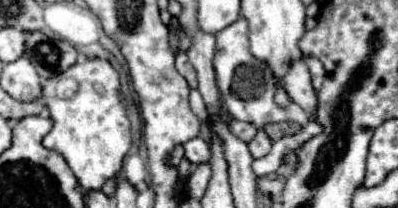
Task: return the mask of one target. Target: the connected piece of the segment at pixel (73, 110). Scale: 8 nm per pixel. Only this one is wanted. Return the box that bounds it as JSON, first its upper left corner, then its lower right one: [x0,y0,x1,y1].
[42,59,132,191]

